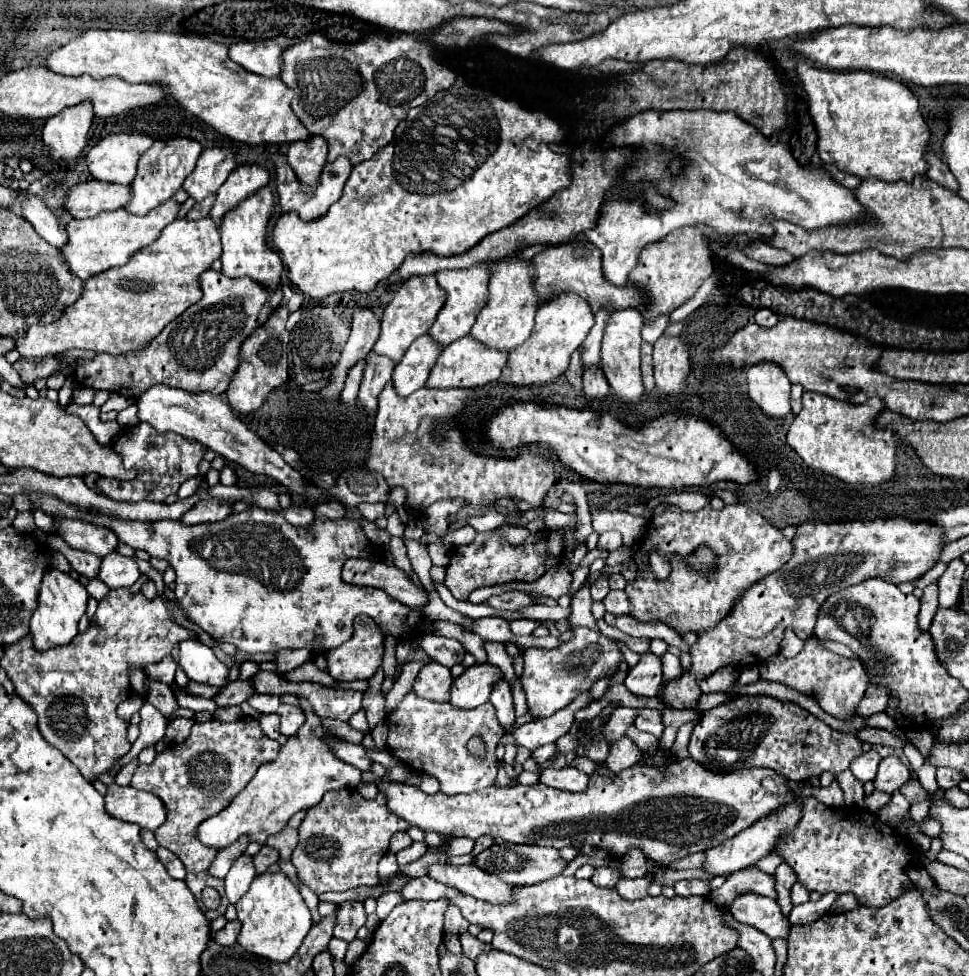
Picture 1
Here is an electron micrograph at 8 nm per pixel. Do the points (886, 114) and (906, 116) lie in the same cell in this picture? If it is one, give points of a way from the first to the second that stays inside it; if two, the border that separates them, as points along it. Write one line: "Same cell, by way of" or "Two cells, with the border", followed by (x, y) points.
Same cell, by way of (900, 102)

